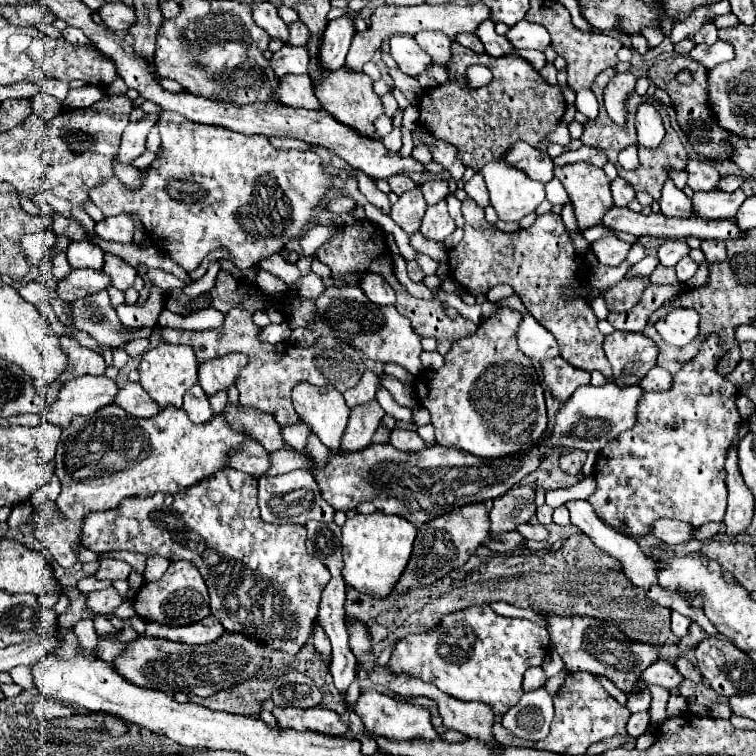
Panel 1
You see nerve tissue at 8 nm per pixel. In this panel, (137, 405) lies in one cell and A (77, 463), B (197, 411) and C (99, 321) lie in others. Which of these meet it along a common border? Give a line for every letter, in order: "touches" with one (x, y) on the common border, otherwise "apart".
A: touches (135, 415)
B: apart
C: apart

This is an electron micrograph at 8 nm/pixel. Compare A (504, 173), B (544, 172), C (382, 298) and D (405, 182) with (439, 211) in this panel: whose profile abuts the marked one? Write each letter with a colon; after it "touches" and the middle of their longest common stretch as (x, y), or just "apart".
A: apart
B: apart
C: apart
D: apart

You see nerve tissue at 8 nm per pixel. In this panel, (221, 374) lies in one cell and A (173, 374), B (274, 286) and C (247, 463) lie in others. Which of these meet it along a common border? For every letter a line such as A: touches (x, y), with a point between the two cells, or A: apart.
A: touches (197, 372)
B: apart
C: apart

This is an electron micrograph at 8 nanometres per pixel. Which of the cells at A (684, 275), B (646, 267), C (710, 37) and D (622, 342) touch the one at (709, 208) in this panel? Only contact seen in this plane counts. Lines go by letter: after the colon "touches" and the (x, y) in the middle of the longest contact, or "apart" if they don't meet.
A: apart
B: apart
C: apart
D: apart

